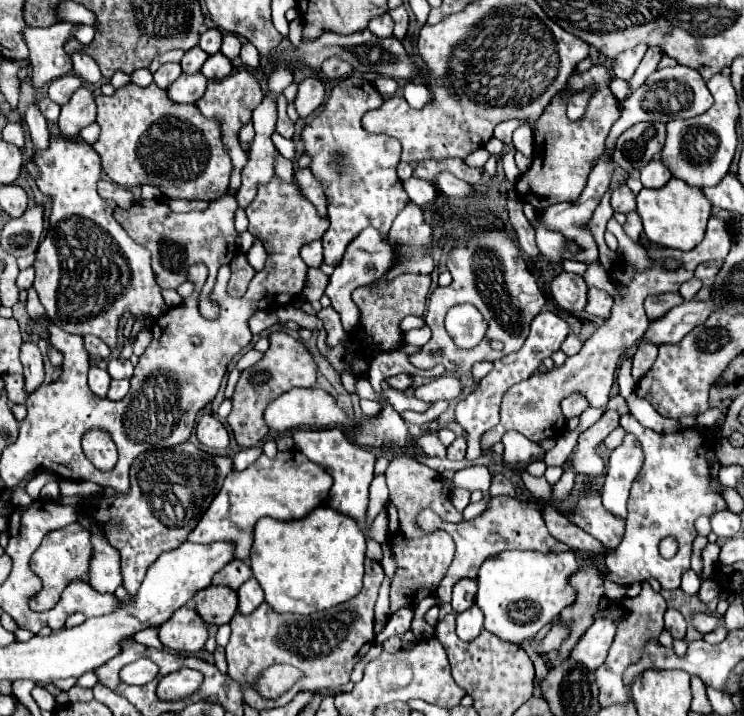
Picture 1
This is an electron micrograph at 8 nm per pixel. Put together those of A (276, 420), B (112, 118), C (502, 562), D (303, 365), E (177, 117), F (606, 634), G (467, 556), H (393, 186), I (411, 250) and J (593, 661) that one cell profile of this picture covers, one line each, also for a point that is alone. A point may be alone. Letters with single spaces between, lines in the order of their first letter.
A
B E
C
D
F J
G
H
I

